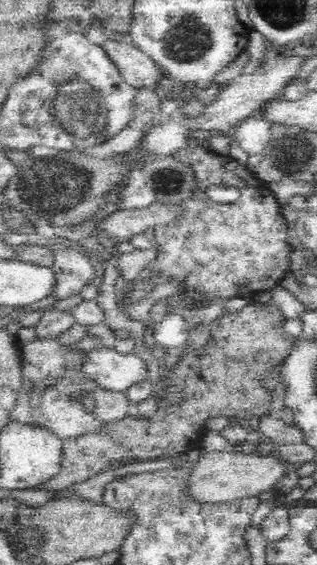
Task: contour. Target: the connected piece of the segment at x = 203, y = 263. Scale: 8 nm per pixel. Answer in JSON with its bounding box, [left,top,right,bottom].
[120,134,294,310]

